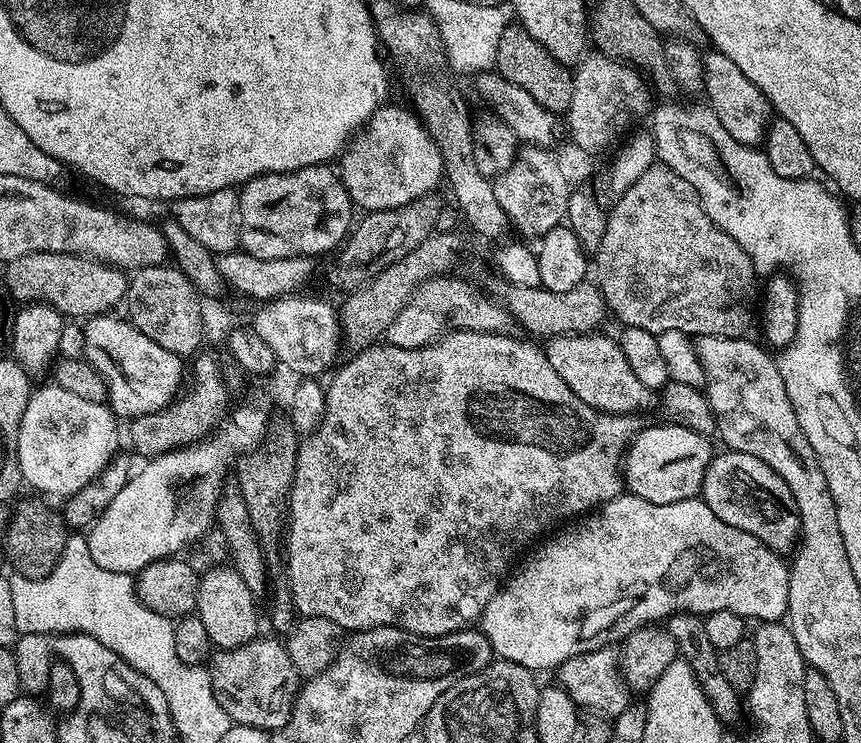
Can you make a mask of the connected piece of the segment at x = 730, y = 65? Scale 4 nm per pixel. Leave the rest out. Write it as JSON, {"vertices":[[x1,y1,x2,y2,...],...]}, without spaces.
{"vertices":[[708,50,702,57,704,64,702,92,704,96,708,95,707,107,718,118,718,122,722,122,726,134,730,134,734,142,749,146,759,145,767,136,769,123,774,116,772,105,768,103,762,90,758,90,758,86,754,86,754,82,750,82,750,78,746,78,746,74,742,74,742,70,738,70,738,66,734,66,734,62,726,58,726,54]]}

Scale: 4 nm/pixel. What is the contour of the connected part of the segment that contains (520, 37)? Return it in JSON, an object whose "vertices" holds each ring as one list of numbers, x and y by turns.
{"vertices":[[513,22,506,30,502,30,494,68,510,82,526,90,546,111,553,114,567,113,574,93,573,69,552,58,546,46,542,46,542,42,534,42,534,38,530,38,530,34,519,23]]}

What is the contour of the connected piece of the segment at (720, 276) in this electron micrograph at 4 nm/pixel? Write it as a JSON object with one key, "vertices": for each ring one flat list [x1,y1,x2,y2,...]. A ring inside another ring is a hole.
{"vertices":[[654,163,650,166,650,170,646,170,646,174,642,174,642,178,638,178,638,182,634,182,621,194,615,201,612,212,607,213,605,222,605,230,602,234,601,244,594,253,594,277,595,283,600,289,600,293,604,296,604,302,609,313,612,312,621,320,621,325,630,327,641,327,642,330,650,331,655,334,665,332,666,330,682,330,687,336,739,336,743,337,744,332,752,324,752,299,757,299,756,279,758,273,756,268,750,262,750,258,746,254,746,250,742,250,742,246,738,246,738,242,734,242,734,238,730,238,730,234,726,234,708,217,706,210,700,205,698,194,694,190,694,186,690,186,690,182,686,182,686,178,682,178,678,174,674,174,674,170,670,170,662,163]]}

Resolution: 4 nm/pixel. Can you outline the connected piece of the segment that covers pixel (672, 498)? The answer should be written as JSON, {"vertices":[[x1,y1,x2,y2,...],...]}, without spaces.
{"vertices":[[663,422,653,428,641,427,632,437,622,457,622,484,631,495,642,498,646,502,655,504,669,504,670,502,682,502,700,496,700,487,704,481,704,475,708,469,708,463,712,460,714,449,712,440,707,436,698,434,681,424]]}

